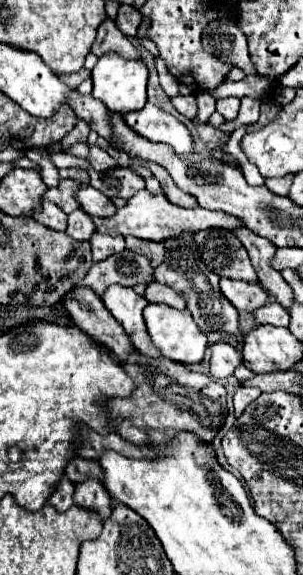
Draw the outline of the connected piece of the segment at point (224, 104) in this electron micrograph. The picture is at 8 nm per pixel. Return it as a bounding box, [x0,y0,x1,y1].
[216,97,240,122]

